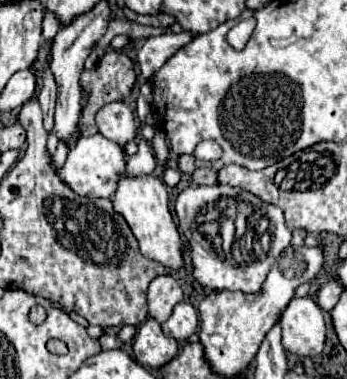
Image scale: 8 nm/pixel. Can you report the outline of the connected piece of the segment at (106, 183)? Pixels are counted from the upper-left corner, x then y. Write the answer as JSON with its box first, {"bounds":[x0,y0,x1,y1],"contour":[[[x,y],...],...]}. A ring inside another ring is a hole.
{"bounds":[60,133,126,199],"contour":[[[96,133],[92,137],[80,137],[76,147],[68,153],[64,167],[60,169],[60,179],[78,195],[84,195],[90,199],[96,199],[96,197],[108,199],[110,195],[114,195],[118,181],[124,175],[126,175],[124,147],[116,141],[108,141],[100,133]]]}

